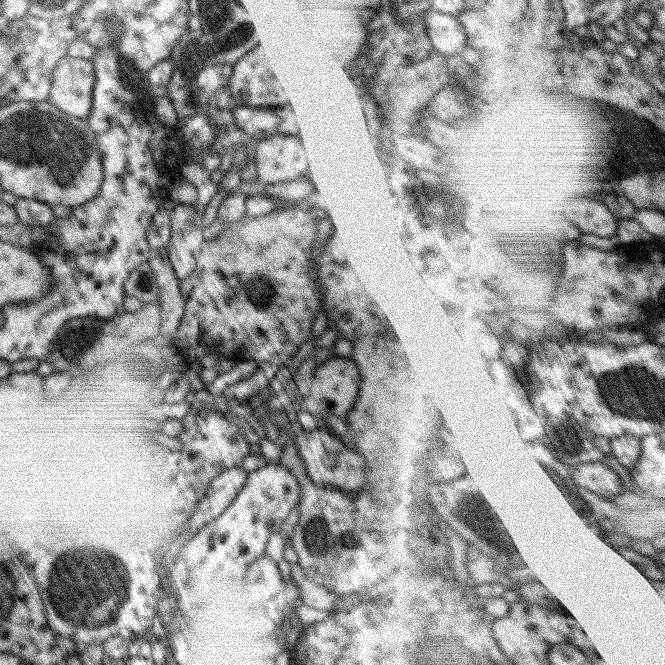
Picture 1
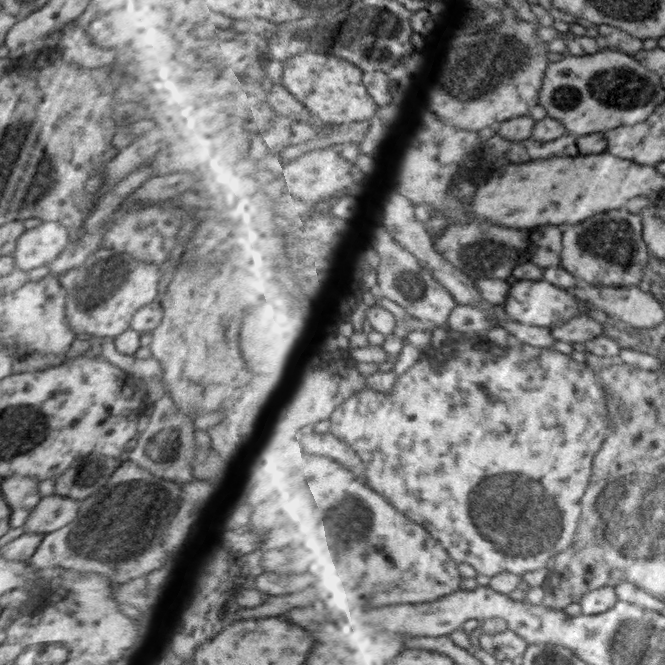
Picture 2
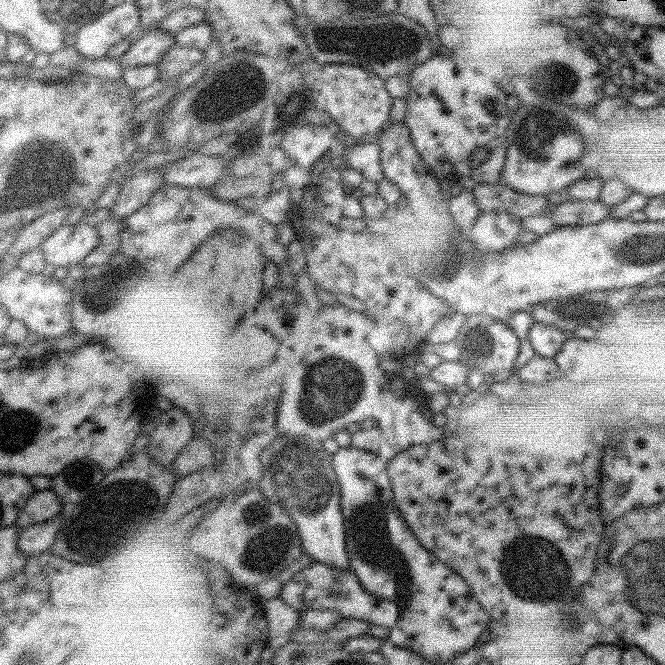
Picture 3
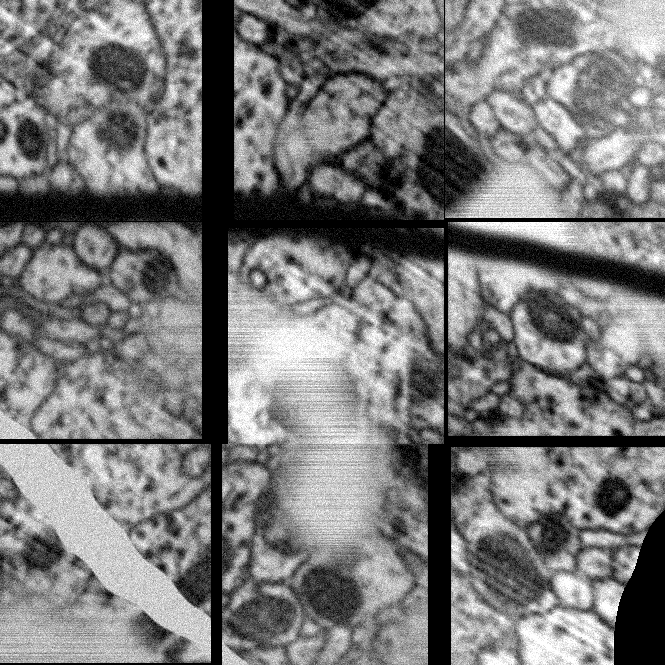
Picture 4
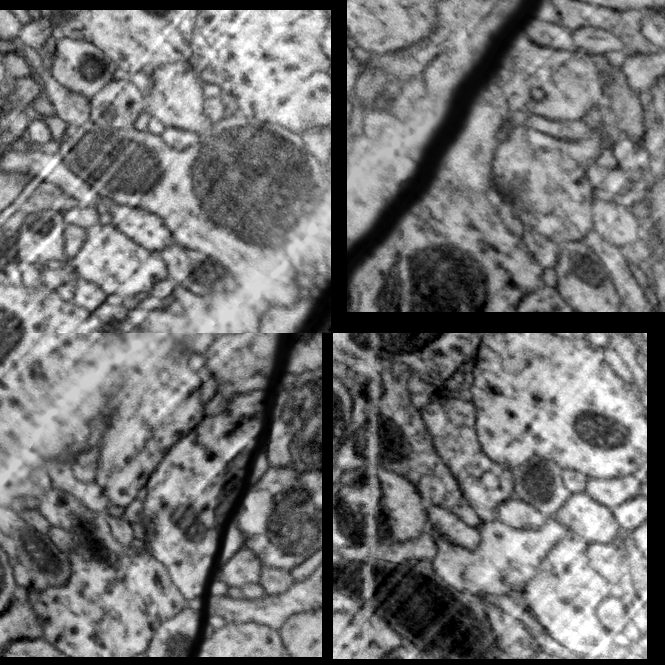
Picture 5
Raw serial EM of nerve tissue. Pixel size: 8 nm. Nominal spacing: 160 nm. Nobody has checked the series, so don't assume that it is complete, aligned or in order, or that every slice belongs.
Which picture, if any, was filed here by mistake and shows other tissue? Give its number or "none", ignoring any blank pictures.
none

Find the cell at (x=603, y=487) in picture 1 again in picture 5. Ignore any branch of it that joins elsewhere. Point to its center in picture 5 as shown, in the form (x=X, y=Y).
(x=610, y=492)

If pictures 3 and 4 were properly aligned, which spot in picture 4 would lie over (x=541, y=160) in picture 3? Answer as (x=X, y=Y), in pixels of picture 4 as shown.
(x=113, y=157)

